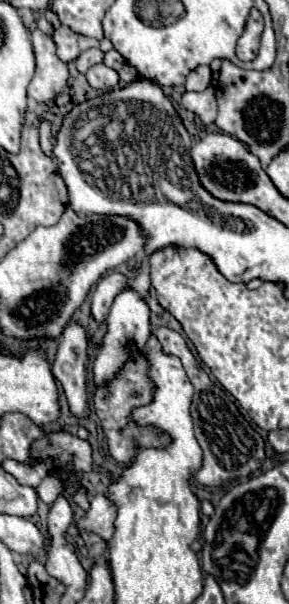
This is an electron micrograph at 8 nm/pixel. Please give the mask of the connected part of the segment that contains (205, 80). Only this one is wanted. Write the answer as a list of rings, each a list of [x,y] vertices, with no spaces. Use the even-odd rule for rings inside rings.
[[[201,65],[197,69],[191,71],[191,75],[187,77],[187,91],[205,91],[211,85],[211,69],[209,65]]]

